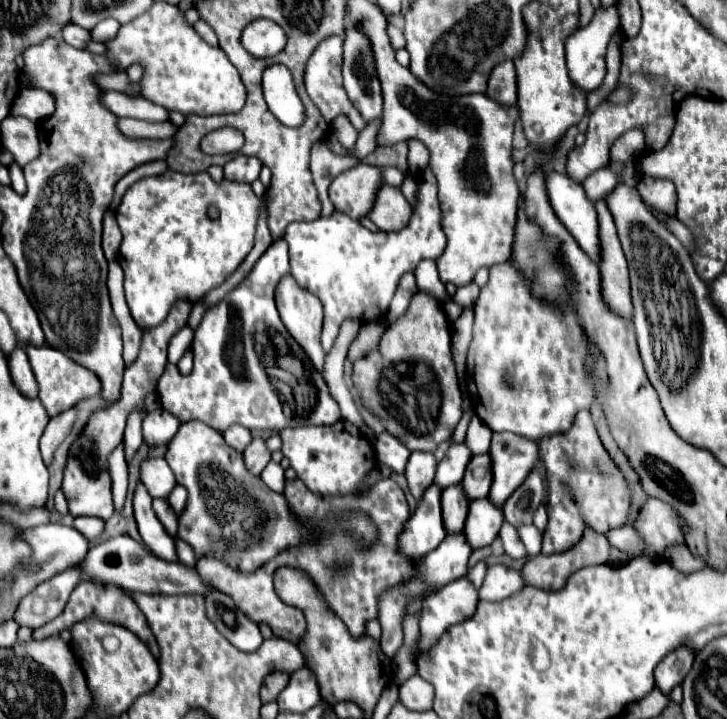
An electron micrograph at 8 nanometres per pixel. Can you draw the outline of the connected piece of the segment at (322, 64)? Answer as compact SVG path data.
M330 35L326 37L318 49L314 49L314 53L310 55L308 63L306 63L306 71L304 71L304 83L306 83L306 91L310 95L310 99L314 101L314 105L320 109L320 113L324 115L324 119L330 123L330 119L338 117L338 115L348 115L348 119L352 121L352 125L362 131L366 127L364 117L360 115L360 111L352 105L352 101L346 95L346 89L342 85L342 71L340 71L340 63L342 63L342 37L340 35Z

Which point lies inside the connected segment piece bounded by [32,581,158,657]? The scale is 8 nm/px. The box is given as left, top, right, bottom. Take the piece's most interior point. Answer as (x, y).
(113, 604)

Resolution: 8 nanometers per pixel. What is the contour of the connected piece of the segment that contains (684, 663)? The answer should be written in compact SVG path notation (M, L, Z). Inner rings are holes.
M678 647L672 653L668 653L658 663L658 667L654 669L654 683L656 683L656 687L664 695L670 695L672 687L682 683L686 671L690 671L692 659L694 659L694 651L690 651L686 647Z

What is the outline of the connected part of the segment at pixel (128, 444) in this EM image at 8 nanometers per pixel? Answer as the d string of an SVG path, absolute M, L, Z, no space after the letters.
M132 411L126 423L126 433L124 433L124 457L130 461L138 447L142 445L142 415L138 411Z

